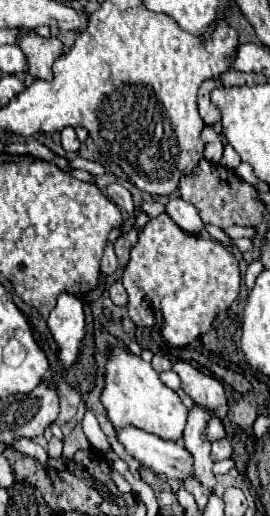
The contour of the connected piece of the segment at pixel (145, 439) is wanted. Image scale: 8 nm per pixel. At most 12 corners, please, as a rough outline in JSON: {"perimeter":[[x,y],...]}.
{"perimeter":[[133,425],[115,433],[151,471],[179,481],[193,473],[181,441]]}

